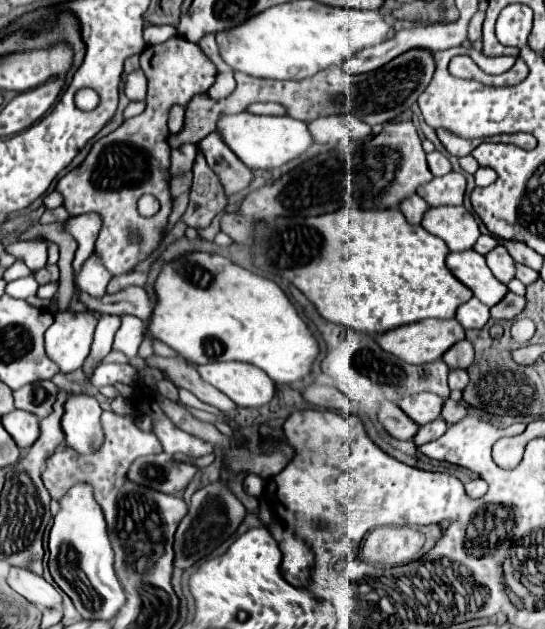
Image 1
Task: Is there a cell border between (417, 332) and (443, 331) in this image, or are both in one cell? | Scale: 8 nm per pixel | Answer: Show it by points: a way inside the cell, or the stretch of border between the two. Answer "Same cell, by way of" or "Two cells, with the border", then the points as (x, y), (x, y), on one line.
Same cell, by way of (431, 330)

